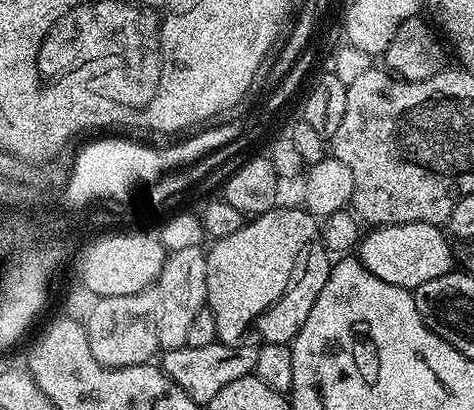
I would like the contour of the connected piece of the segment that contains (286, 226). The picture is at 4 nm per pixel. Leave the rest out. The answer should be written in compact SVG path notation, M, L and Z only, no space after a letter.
M276 205L274 210L254 215L244 221L233 236L216 238L210 243L207 255L207 304L217 324L217 339L230 346L244 341L247 329L256 325L258 318L273 305L285 286L295 275L295 259L299 246L317 229L315 215L295 206Z

